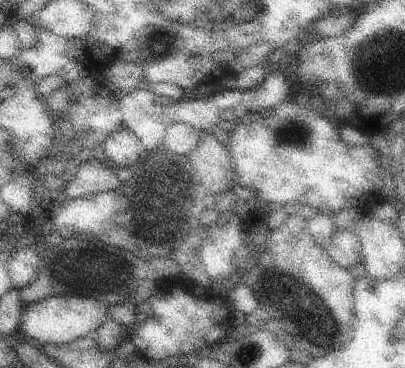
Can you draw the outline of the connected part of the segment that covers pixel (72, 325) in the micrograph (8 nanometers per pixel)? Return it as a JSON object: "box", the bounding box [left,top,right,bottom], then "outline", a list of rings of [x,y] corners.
{"box":[21,295,109,345],"outline":[[[53,295],[39,302],[28,304],[22,314],[21,329],[28,338],[46,345],[70,345],[76,340],[97,332],[109,318],[108,306],[94,298],[77,295]]]}

